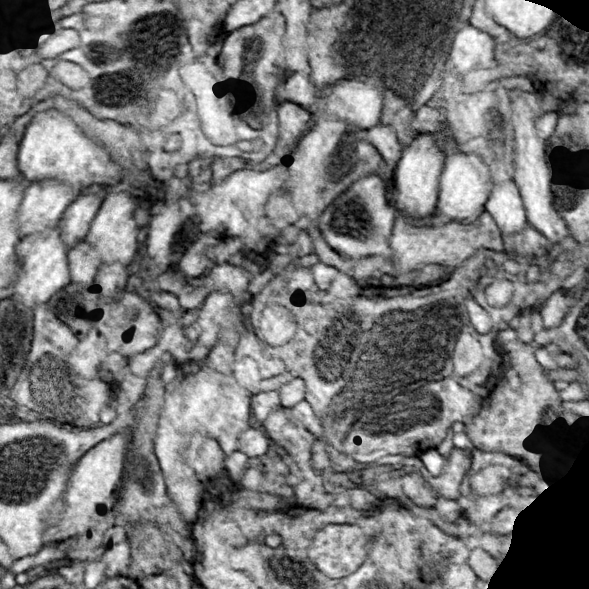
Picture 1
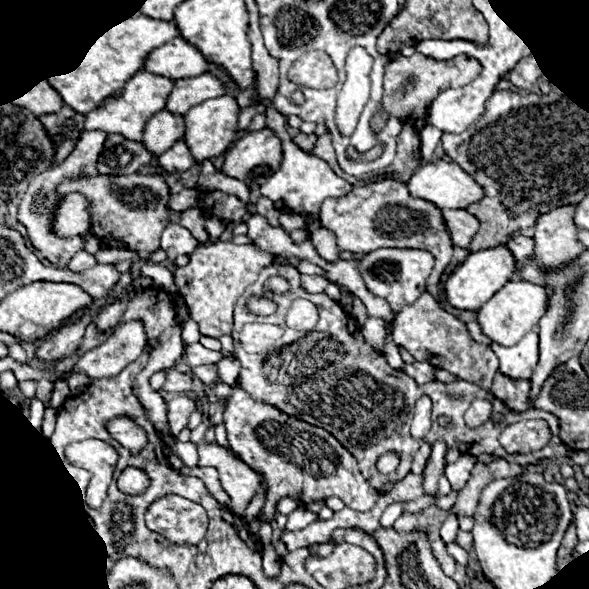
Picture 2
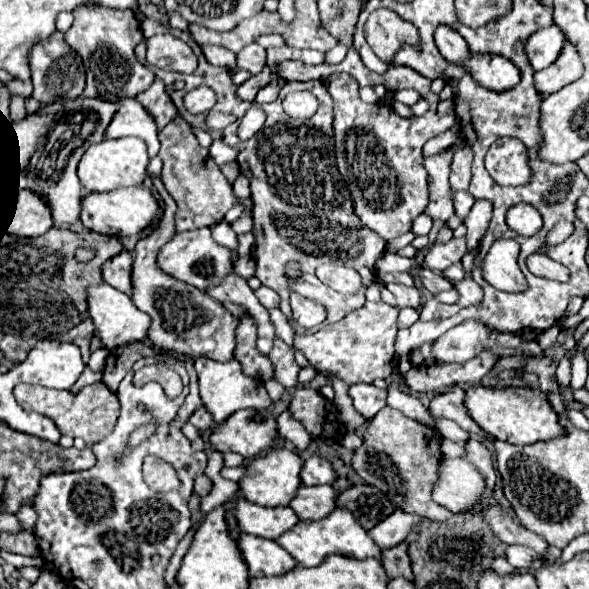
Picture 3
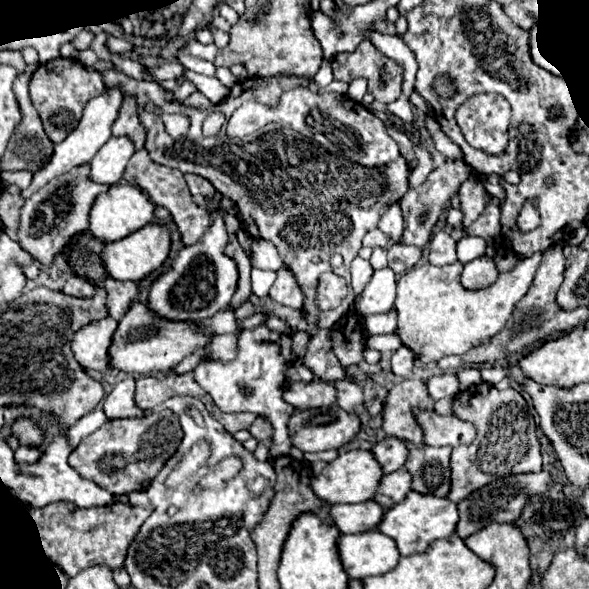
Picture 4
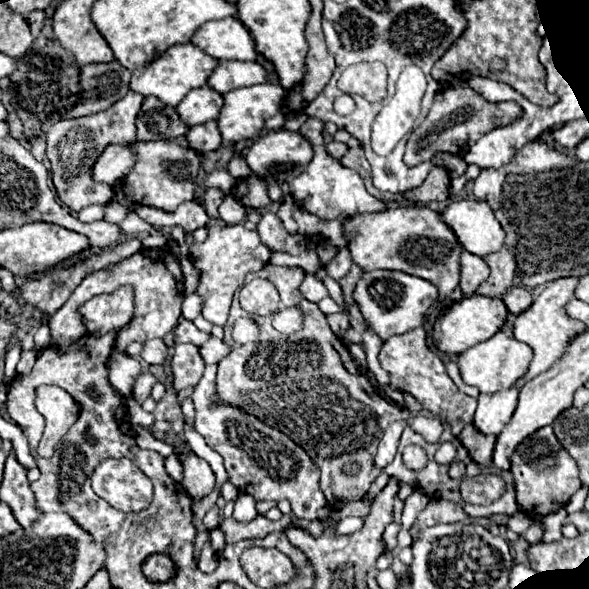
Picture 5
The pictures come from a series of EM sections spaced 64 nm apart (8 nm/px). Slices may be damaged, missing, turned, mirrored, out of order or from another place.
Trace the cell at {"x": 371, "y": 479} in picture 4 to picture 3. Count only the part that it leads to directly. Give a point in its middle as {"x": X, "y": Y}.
{"x": 272, "y": 481}

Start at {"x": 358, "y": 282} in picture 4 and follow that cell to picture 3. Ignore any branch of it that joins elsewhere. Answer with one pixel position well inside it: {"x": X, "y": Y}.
{"x": 361, "y": 349}

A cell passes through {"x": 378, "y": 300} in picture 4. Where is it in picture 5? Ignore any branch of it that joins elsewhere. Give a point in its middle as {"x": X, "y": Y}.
{"x": 190, "y": 309}

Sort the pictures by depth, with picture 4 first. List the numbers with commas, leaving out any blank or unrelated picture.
4, 1, 5, 2, 3

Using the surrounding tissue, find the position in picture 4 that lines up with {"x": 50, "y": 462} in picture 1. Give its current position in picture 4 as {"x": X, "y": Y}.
{"x": 569, "y": 407}

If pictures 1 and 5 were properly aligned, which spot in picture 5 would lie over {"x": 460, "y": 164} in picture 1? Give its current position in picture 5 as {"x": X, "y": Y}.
{"x": 498, "y": 350}

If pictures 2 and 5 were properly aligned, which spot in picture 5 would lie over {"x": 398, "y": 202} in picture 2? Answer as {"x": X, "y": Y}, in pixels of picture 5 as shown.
{"x": 417, "y": 229}

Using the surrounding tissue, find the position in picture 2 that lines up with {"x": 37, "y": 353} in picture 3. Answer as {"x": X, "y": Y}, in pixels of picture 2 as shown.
{"x": 483, "y": 110}

